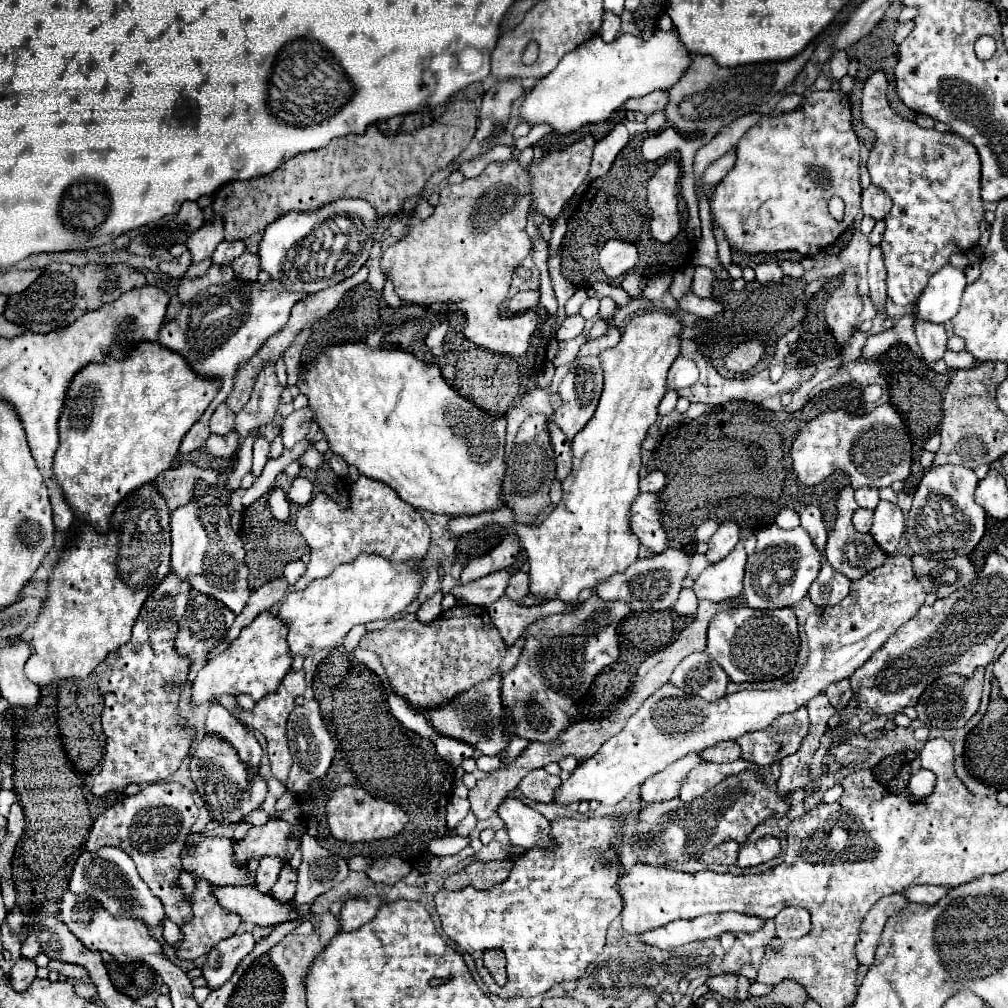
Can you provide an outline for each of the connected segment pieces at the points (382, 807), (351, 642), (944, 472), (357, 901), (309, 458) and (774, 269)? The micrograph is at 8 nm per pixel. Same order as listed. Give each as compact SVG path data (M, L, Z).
M357 786L337 788L329 800L331 834L339 840L387 840L399 834L409 821L403 808L387 800L377 800Z
M357 625L345 636L342 646L348 652L352 652L355 647L359 645L361 637L367 632L367 628L364 625Z
M939 466L925 472L907 516L909 520L909 548L913 554L925 558L955 558L959 554L971 554L985 534L985 510L975 502L973 492L977 476L965 466Z
M377 896L351 898L343 902L341 912L339 912L339 926L341 926L339 932L353 932L361 928L363 924L367 924L379 910L379 904L381 904L381 898Z
M309 446L309 448L303 452L303 456L299 458L299 464L301 464L303 468L319 468L319 466L323 464L323 456L321 456L313 446Z
M759 264L755 268L755 274L759 282L779 282L783 278L783 272L777 264Z

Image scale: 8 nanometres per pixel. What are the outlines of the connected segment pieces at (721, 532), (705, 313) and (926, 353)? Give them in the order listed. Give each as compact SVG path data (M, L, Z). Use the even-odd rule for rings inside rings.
M723 522L709 540L705 558L709 560L709 564L715 564L723 560L737 546L737 542L739 542L739 526L735 522Z
M691 290L679 300L679 308L687 310L701 318L711 319L715 314L719 314L723 310L723 304L709 300L709 298L699 298L695 296Z
M917 320L915 332L917 332L917 342L923 350L923 362L927 366L943 358L947 350L947 330L943 324L931 324L927 320Z

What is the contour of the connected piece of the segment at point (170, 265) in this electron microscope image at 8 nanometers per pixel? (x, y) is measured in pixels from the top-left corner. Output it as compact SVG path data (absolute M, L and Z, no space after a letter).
M187 250L187 252L183 252L181 256L177 256L177 258L169 260L169 262L163 262L163 264L159 266L159 270L165 272L167 276L171 276L171 278L183 278L189 266L191 266L191 254L189 254L189 250Z

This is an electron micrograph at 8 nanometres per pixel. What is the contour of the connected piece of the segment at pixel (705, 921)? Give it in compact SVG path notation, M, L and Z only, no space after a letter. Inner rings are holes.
M707 914L693 920L675 920L661 928L649 930L639 938L655 948L671 950L695 940L717 938L723 932L757 932L765 924L761 916L747 916L747 914Z

